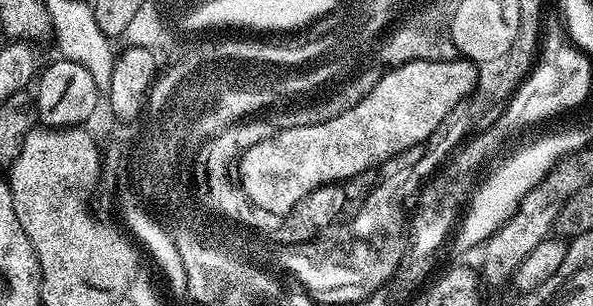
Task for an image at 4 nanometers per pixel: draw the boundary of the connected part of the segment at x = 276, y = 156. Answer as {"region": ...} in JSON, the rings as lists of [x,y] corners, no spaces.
{"region":[[[461,56],[455,58],[454,62],[405,62],[376,79],[370,91],[358,103],[341,115],[335,116],[333,120],[310,127],[287,128],[269,139],[252,143],[239,158],[239,185],[244,188],[251,201],[259,204],[259,208],[267,208],[267,212],[285,216],[320,186],[341,184],[344,183],[344,178],[353,178],[356,174],[367,173],[368,170],[376,171],[384,161],[396,153],[403,152],[412,145],[428,143],[444,117],[460,102],[468,99],[476,88],[476,65]]]}

